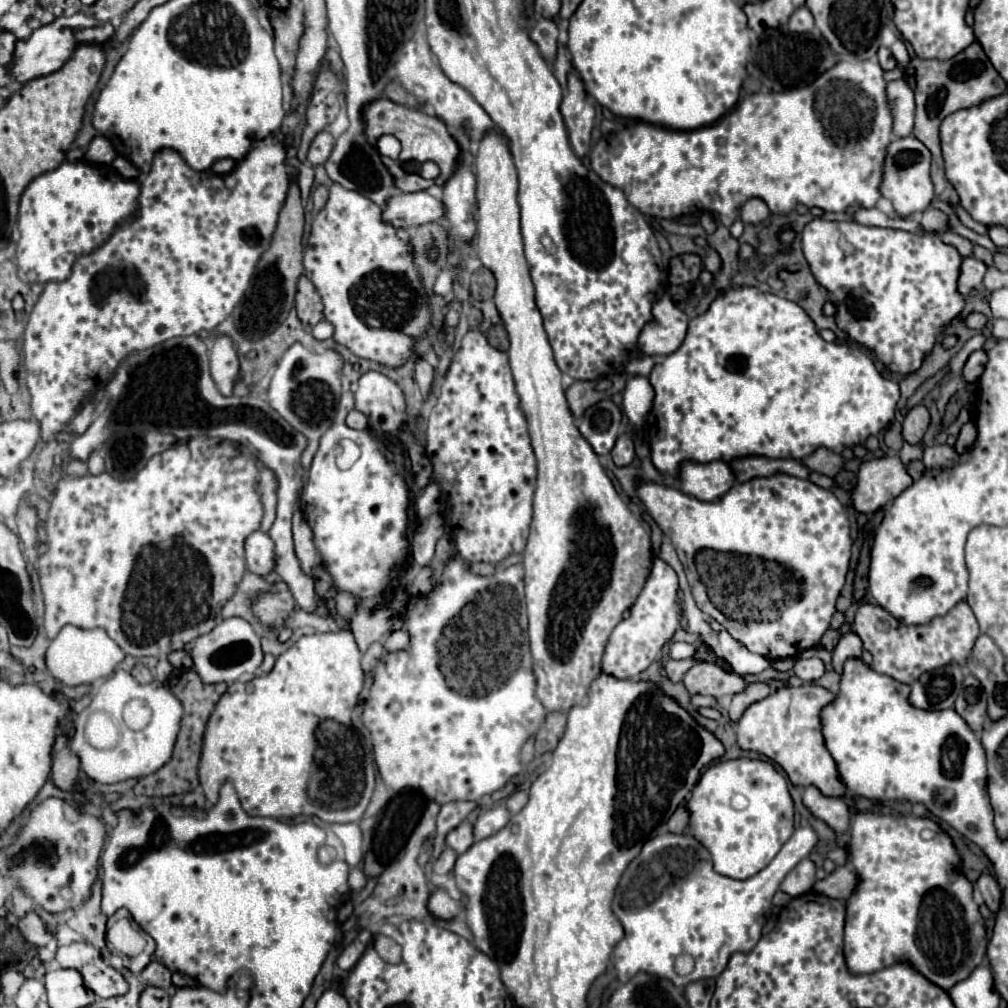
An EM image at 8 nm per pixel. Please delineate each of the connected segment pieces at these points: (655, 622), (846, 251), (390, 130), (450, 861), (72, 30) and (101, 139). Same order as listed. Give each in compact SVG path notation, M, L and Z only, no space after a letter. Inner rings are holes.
M655 557L651 575L631 607L631 615L623 619L611 633L609 643L603 653L603 673L615 679L635 679L643 673L661 653L661 649L673 639L679 627L679 607L677 607L677 575L675 571Z
M811 219L801 231L805 259L815 279L831 293L837 305L837 325L855 343L871 349L873 357L891 367L895 373L907 375L919 369L925 353L935 345L943 325L957 317L965 305L957 291L961 255L955 247L945 245L937 235L915 235L907 231L865 227L855 221Z
M379 99L379 101L373 101L371 105L367 105L365 111L363 111L363 117L365 117L365 123L367 123L367 139L371 141L371 145L375 145L381 135L395 135L401 141L401 155L395 161L385 159L385 165L393 173L395 185L401 191L413 193L413 191L423 191L423 189L431 187L431 181L425 181L419 173L413 173L413 167L411 167L413 161L417 161L417 163L435 161L441 169L441 177L435 179L433 185L439 185L439 187L443 187L447 183L447 179L455 173L455 169L459 165L459 159L461 159L461 147L449 135L449 131L443 125L441 119L425 115L423 111L417 111L417 109L397 105L389 99Z
M445 847L445 849L441 851L441 855L439 855L439 859L433 863L433 871L435 871L437 875L447 875L447 873L453 869L455 861L457 861L457 853L455 853L451 847Z
M75 13L71 17L57 17L51 25L43 25L39 29L33 31L33 35L27 41L17 41L17 49L15 49L15 61L9 65L11 73L15 75L17 81L27 83L31 79L49 75L59 71L65 61L71 59L73 51L85 43L85 45L109 45L115 39L115 27L111 23L103 23L95 17L87 17L83 13Z
M97 135L97 137L91 141L91 145L89 145L87 153L85 153L85 159L91 161L91 163L109 165L109 163L113 163L113 159L115 159L115 149L113 149L113 145L111 145L107 137Z

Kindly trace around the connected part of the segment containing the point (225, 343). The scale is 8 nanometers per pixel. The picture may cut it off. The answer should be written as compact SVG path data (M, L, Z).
M217 337L211 349L211 375L217 385L227 389L239 371L239 357L229 337Z

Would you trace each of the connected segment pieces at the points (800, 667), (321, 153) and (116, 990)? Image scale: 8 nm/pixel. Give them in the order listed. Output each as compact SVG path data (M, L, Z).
M811 657L811 659L797 659L793 671L803 683L815 683L825 673L825 667L819 657Z
M321 131L321 133L315 137L315 141L311 143L307 161L309 161L311 165L323 165L323 163L329 159L329 155L331 155L333 145L335 145L333 135L327 133L327 131Z
M73 943L57 949L57 961L65 969L81 973L85 985L103 999L121 997L129 991L125 977L101 959L101 953L89 943Z

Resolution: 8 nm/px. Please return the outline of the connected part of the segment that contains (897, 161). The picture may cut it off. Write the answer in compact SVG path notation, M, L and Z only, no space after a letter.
M903 137L903 139L895 139L889 149L887 149L887 157L885 157L885 165L883 165L883 185L881 185L881 193L883 197L891 199L895 211L903 217L915 213L915 211L923 211L931 199L933 199L933 183L929 177L929 165L931 165L931 155L927 151L927 147L911 137Z

